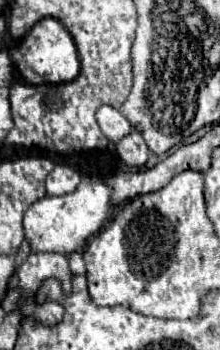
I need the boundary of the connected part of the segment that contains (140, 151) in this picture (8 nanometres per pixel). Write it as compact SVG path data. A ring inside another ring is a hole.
M136 129L116 143L116 151L118 151L120 159L130 167L142 167L148 161L146 141L142 139L142 135Z

